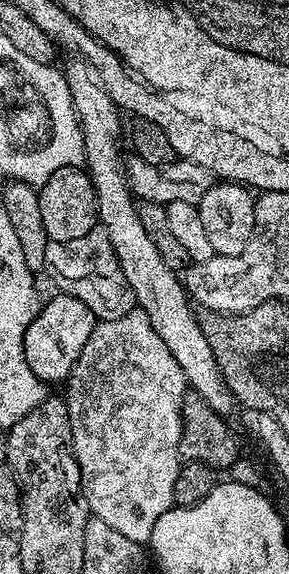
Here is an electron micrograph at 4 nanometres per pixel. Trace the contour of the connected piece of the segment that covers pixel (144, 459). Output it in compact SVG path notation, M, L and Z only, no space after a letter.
M135 308L129 310L124 316L120 316L120 320L99 321L95 325L92 336L88 336L88 344L84 344L84 352L80 352L64 389L66 389L64 397L68 408L68 420L72 424L74 455L80 468L82 490L86 493L86 502L90 505L91 515L104 520L104 524L110 525L111 528L116 528L116 532L128 536L128 540L149 543L156 520L160 520L160 516L164 516L164 512L168 512L174 505L176 476L180 467L184 465L180 452L180 436L182 435L182 401L186 398L188 387L186 376L180 364L176 362L176 356L172 356L172 352L168 350L168 344L164 344L164 340L156 334L156 328L152 328L152 320L143 310Z

